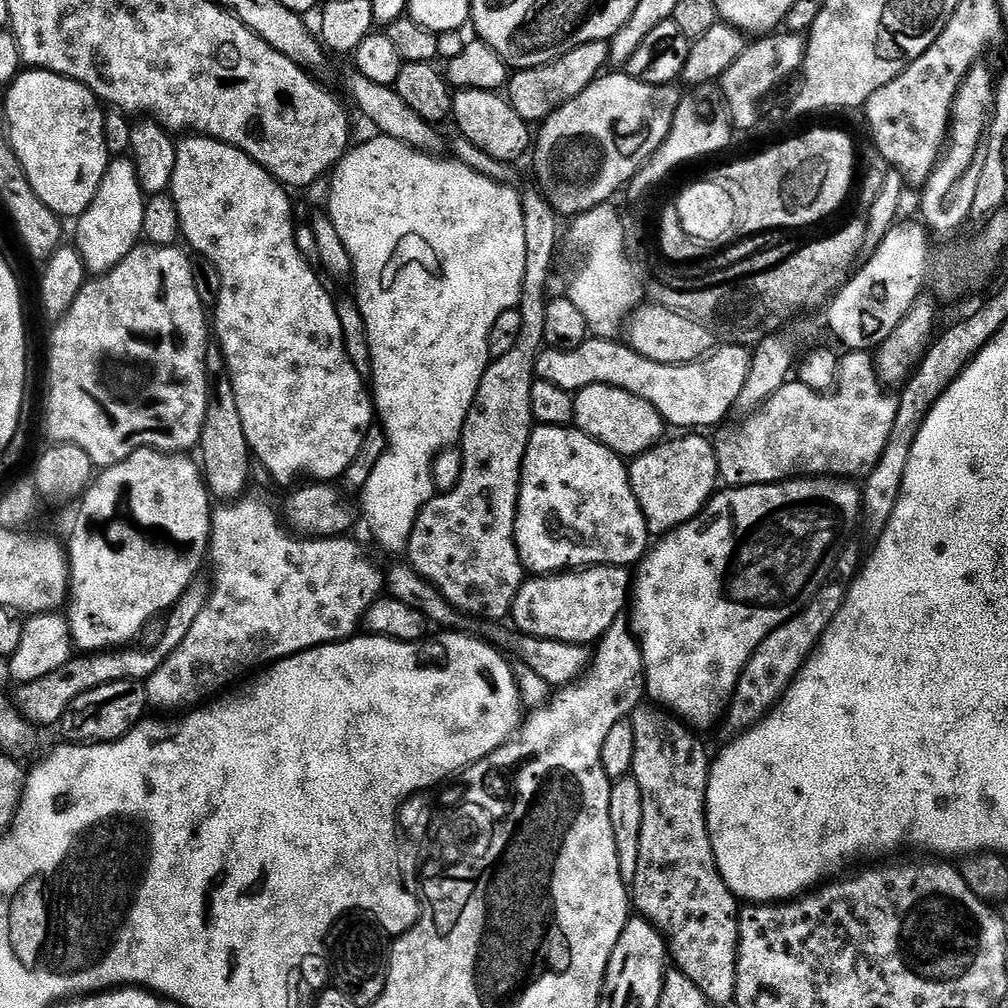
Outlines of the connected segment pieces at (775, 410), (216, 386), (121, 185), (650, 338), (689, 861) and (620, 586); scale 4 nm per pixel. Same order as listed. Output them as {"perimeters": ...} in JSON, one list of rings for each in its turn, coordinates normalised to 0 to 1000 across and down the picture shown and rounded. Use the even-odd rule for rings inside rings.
{"perimeters":[[[[845,347],[840,352],[832,358],[833,390],[830,393],[818,391],[797,379],[780,379],[735,429],[719,431],[718,438],[713,438],[710,445],[719,481],[739,484],[749,480],[772,480],[787,474],[850,474],[856,473],[869,461],[879,446],[879,438],[883,438],[893,399],[888,392],[885,394],[881,390],[884,388],[873,375],[864,348]]],[[[216,341],[207,342],[205,347],[205,369],[210,380],[210,393],[206,400],[206,418],[203,421],[200,446],[200,467],[207,491],[218,498],[229,498],[237,495],[246,480],[249,444],[243,431],[243,421],[236,407],[235,395],[231,387],[230,373],[227,371],[225,354],[221,344]]],[[[112,158],[93,201],[77,215],[74,245],[78,246],[88,271],[102,272],[116,266],[140,241],[148,199],[134,158]]],[[[636,301],[625,311],[621,318],[622,344],[628,345],[635,352],[647,356],[651,360],[679,362],[697,357],[711,344],[712,335],[698,321],[687,317],[684,313],[673,312],[669,308],[661,308],[654,302]]],[[[636,700],[627,705],[629,756],[625,770],[632,774],[637,788],[636,845],[633,867],[625,885],[630,900],[640,913],[646,913],[659,926],[666,951],[707,998],[725,997],[730,991],[732,938],[734,938],[735,894],[720,879],[708,851],[706,828],[702,822],[702,768],[704,749],[691,727],[678,714],[654,701]]],[[[593,560],[589,563],[564,565],[546,571],[529,570],[521,574],[512,590],[510,615],[513,624],[536,625],[541,619],[546,635],[566,639],[590,640],[601,629],[601,625],[612,622],[615,610],[620,610],[625,599],[625,588],[629,583],[629,571],[622,563],[614,560]]]]}

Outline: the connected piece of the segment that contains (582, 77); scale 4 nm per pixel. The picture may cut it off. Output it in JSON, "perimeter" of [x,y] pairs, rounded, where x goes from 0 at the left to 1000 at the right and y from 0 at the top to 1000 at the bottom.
{"perimeter":[[[602,40],[581,42],[581,46],[573,46],[553,60],[539,63],[533,67],[517,67],[507,72],[502,84],[502,96],[509,109],[523,121],[539,121],[546,113],[550,113],[562,103],[573,97],[581,85],[590,81],[605,63],[605,44]]]}

